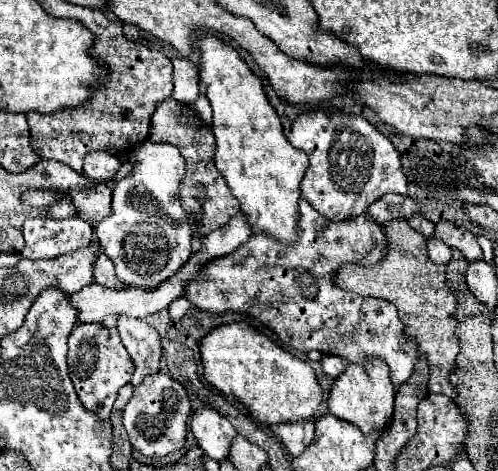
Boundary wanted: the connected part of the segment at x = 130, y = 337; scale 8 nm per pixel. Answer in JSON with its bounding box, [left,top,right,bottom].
[118,314,160,388]

